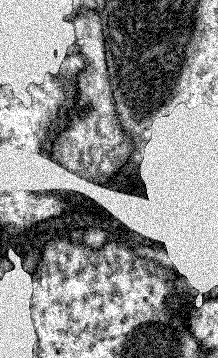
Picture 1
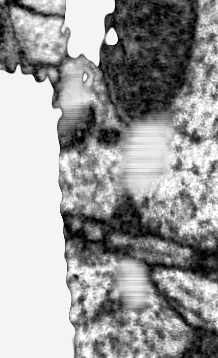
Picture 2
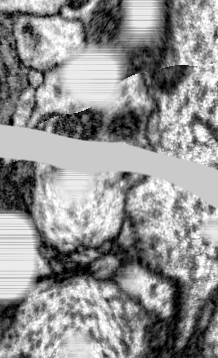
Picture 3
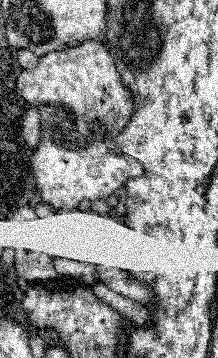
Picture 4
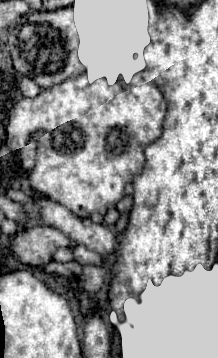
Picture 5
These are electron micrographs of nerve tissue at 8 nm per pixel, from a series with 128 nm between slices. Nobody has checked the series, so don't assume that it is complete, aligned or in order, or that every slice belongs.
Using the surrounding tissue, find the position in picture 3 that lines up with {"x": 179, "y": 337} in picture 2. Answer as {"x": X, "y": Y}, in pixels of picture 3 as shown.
{"x": 178, "y": 346}

